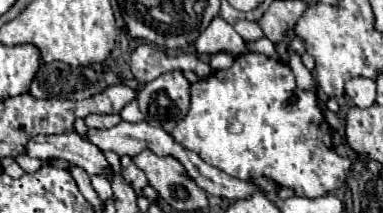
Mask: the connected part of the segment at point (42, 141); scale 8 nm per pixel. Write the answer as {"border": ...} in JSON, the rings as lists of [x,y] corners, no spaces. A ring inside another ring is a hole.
{"border":[[[77,132],[57,136],[37,136],[37,140],[29,140],[29,144],[25,146],[25,154],[39,160],[61,158],[85,168],[91,176],[99,174],[105,176],[107,180],[113,178],[113,174],[107,172],[109,162],[105,160],[103,152],[95,144],[89,144],[85,138],[81,138]]]}

